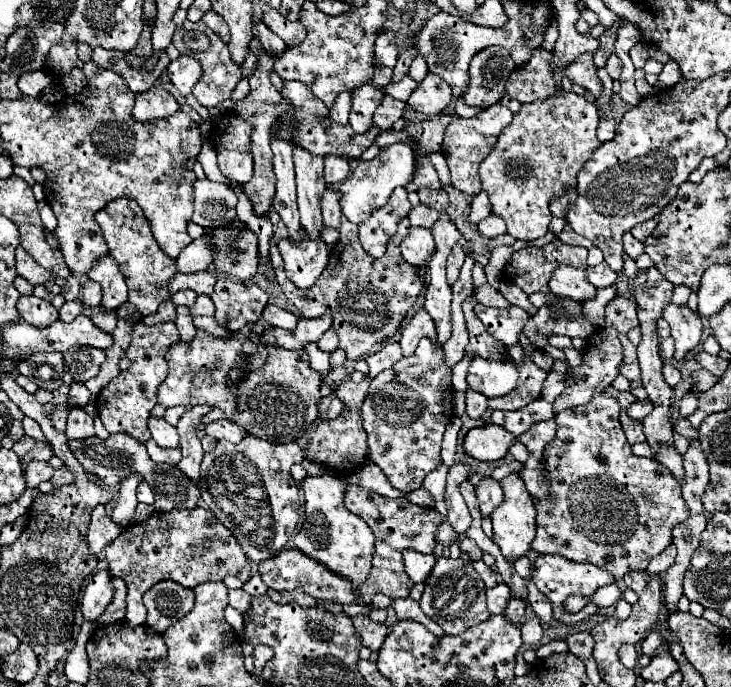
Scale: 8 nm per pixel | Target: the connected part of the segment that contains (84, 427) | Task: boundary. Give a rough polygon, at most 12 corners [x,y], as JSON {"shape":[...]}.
{"shape":[[73,407],[67,419],[67,439],[93,435],[93,417]]}

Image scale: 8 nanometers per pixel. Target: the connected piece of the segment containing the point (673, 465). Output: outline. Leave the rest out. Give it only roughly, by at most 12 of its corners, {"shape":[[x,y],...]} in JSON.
{"shape":[[661,447],[657,459],[683,485],[683,457],[675,447]]}

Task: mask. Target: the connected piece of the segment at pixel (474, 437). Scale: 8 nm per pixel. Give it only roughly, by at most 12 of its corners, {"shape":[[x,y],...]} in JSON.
{"shape":[[487,423],[467,433],[465,451],[479,461],[499,461],[517,437]]}

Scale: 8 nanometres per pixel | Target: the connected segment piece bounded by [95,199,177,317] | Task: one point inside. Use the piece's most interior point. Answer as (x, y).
(147, 270)

